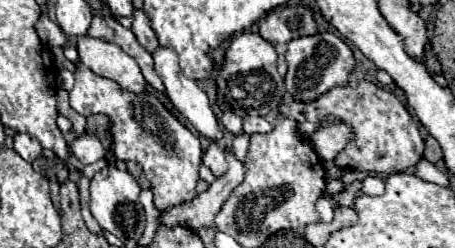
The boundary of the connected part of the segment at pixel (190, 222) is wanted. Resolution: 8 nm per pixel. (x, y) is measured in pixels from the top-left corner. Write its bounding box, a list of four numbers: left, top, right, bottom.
[161,148,245,230]

